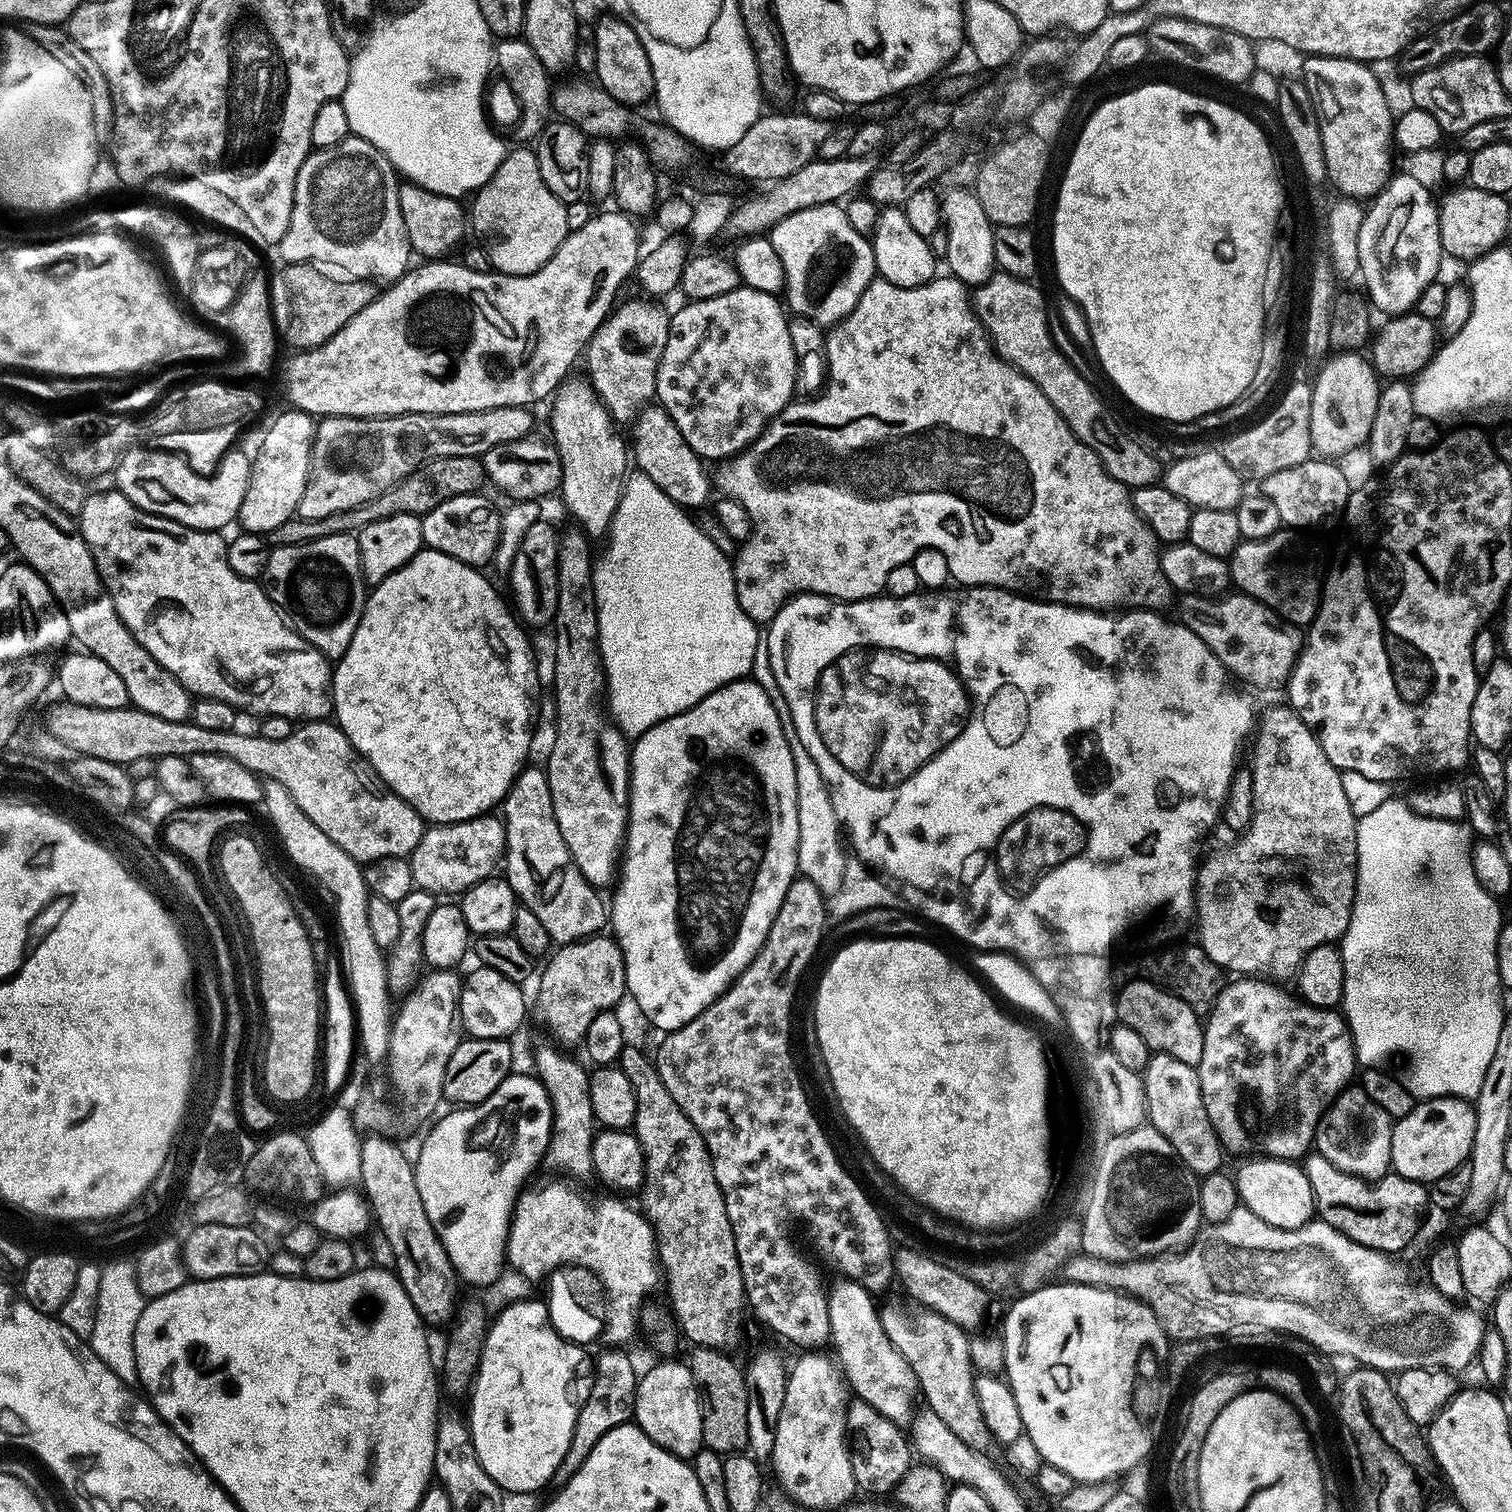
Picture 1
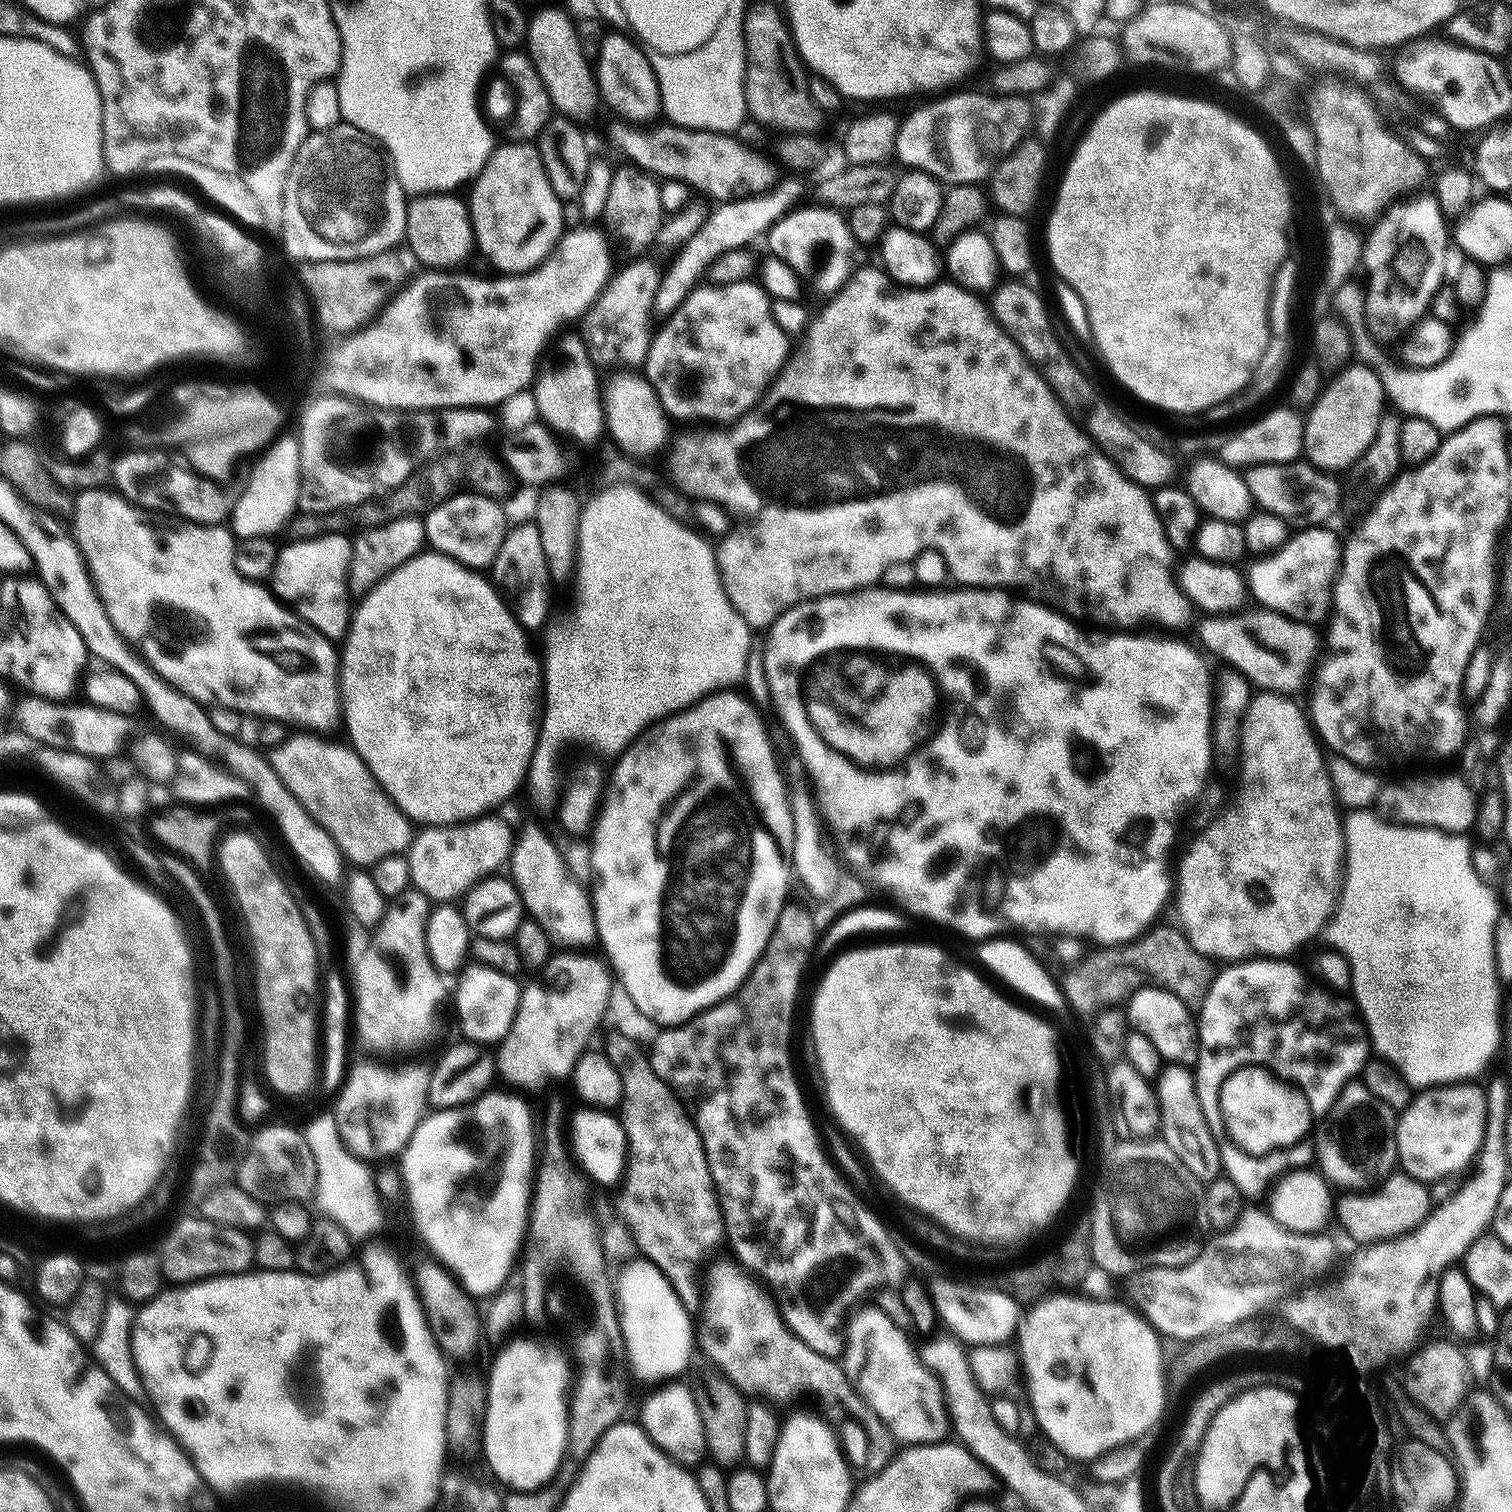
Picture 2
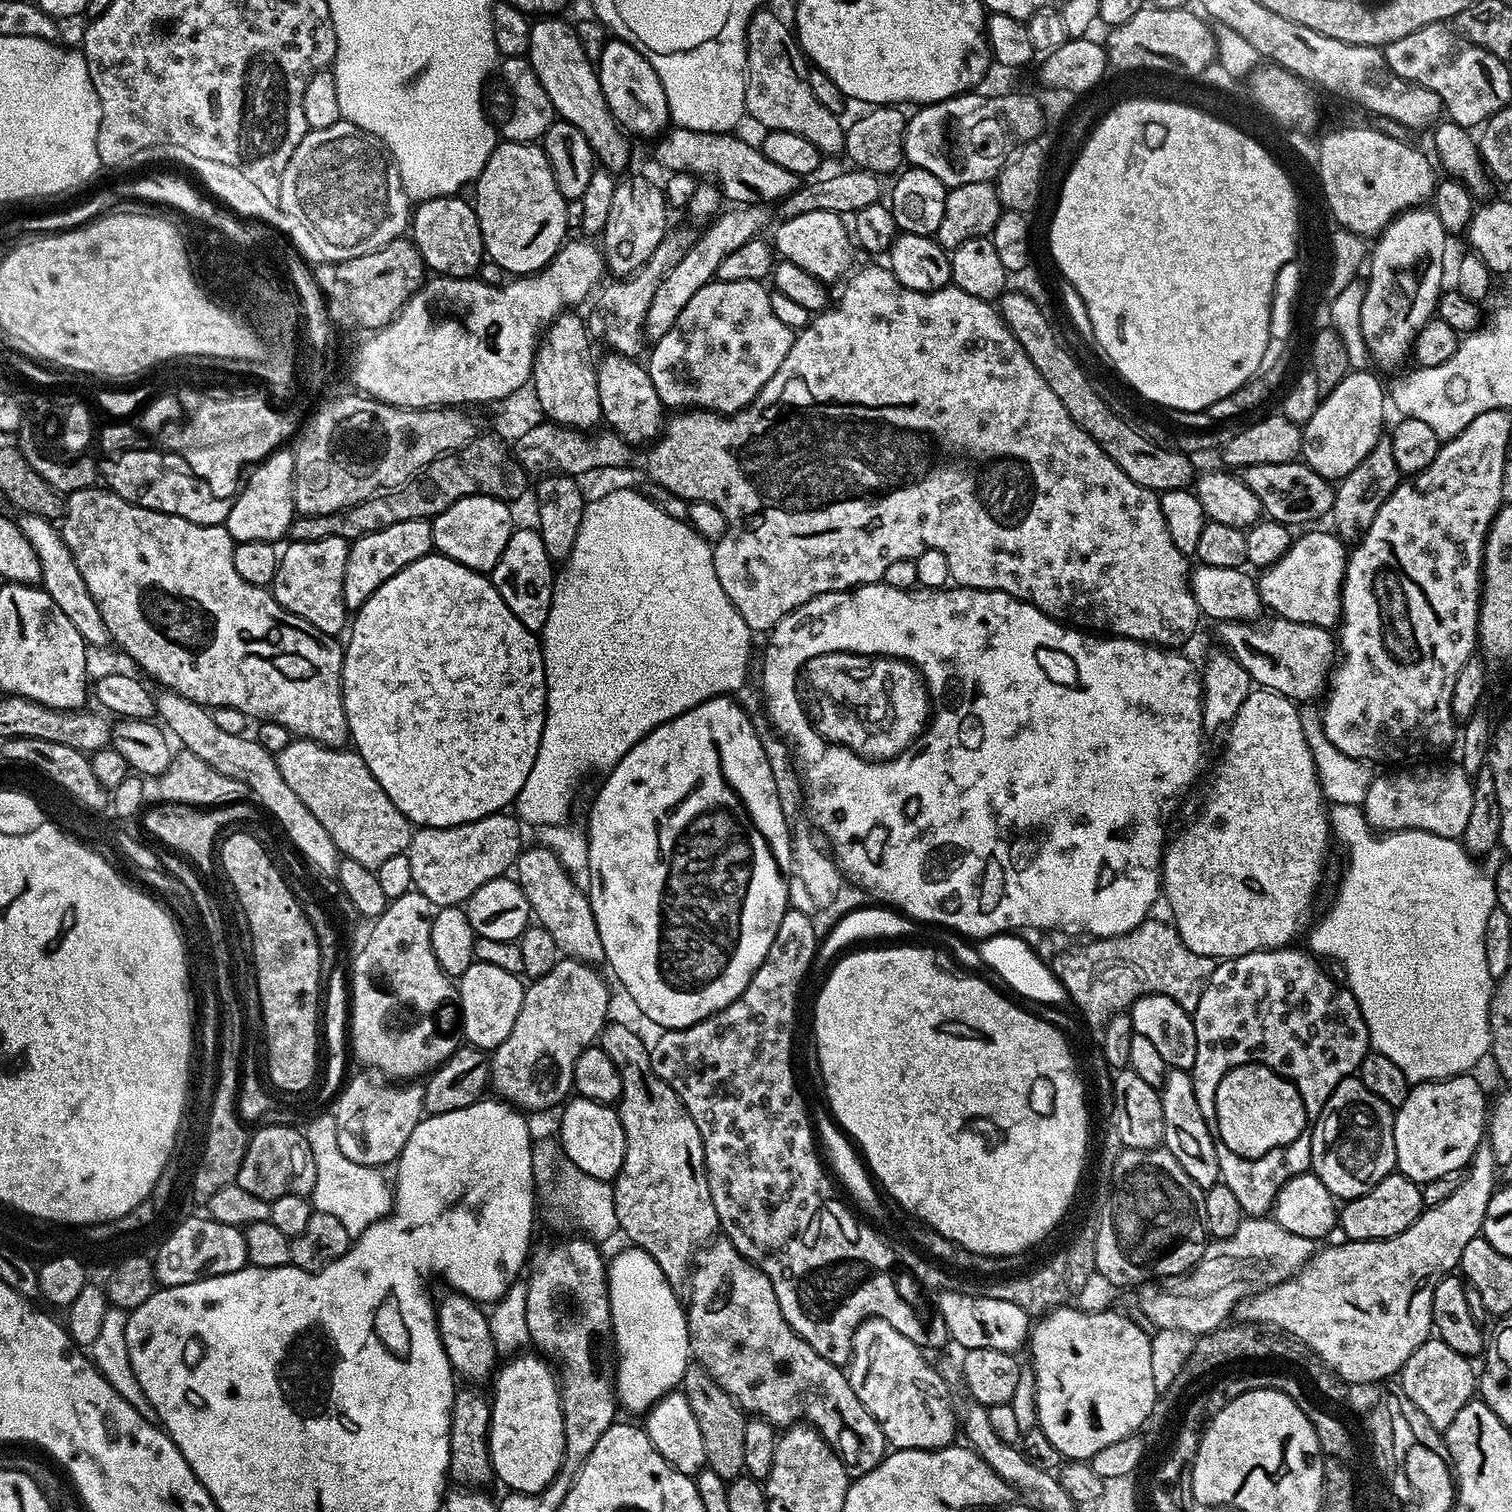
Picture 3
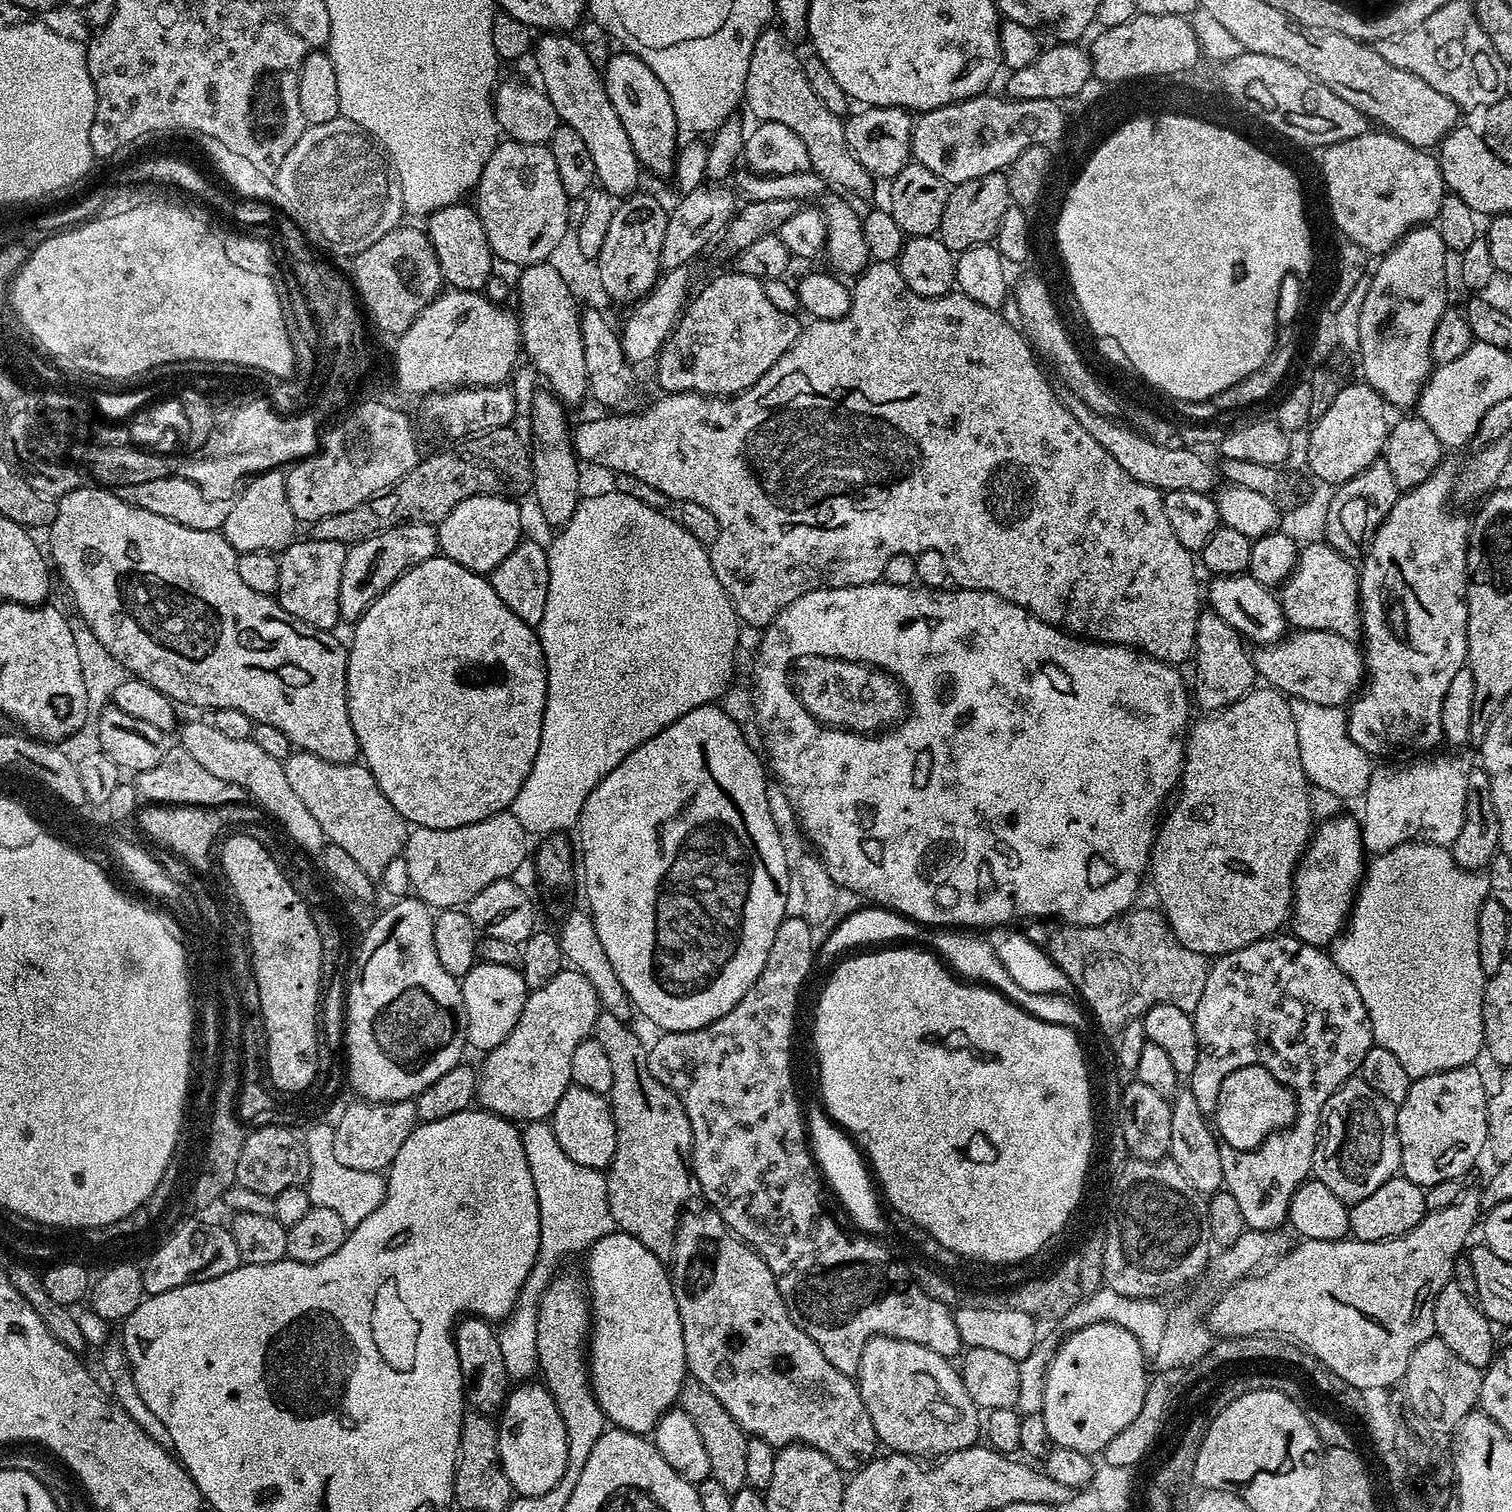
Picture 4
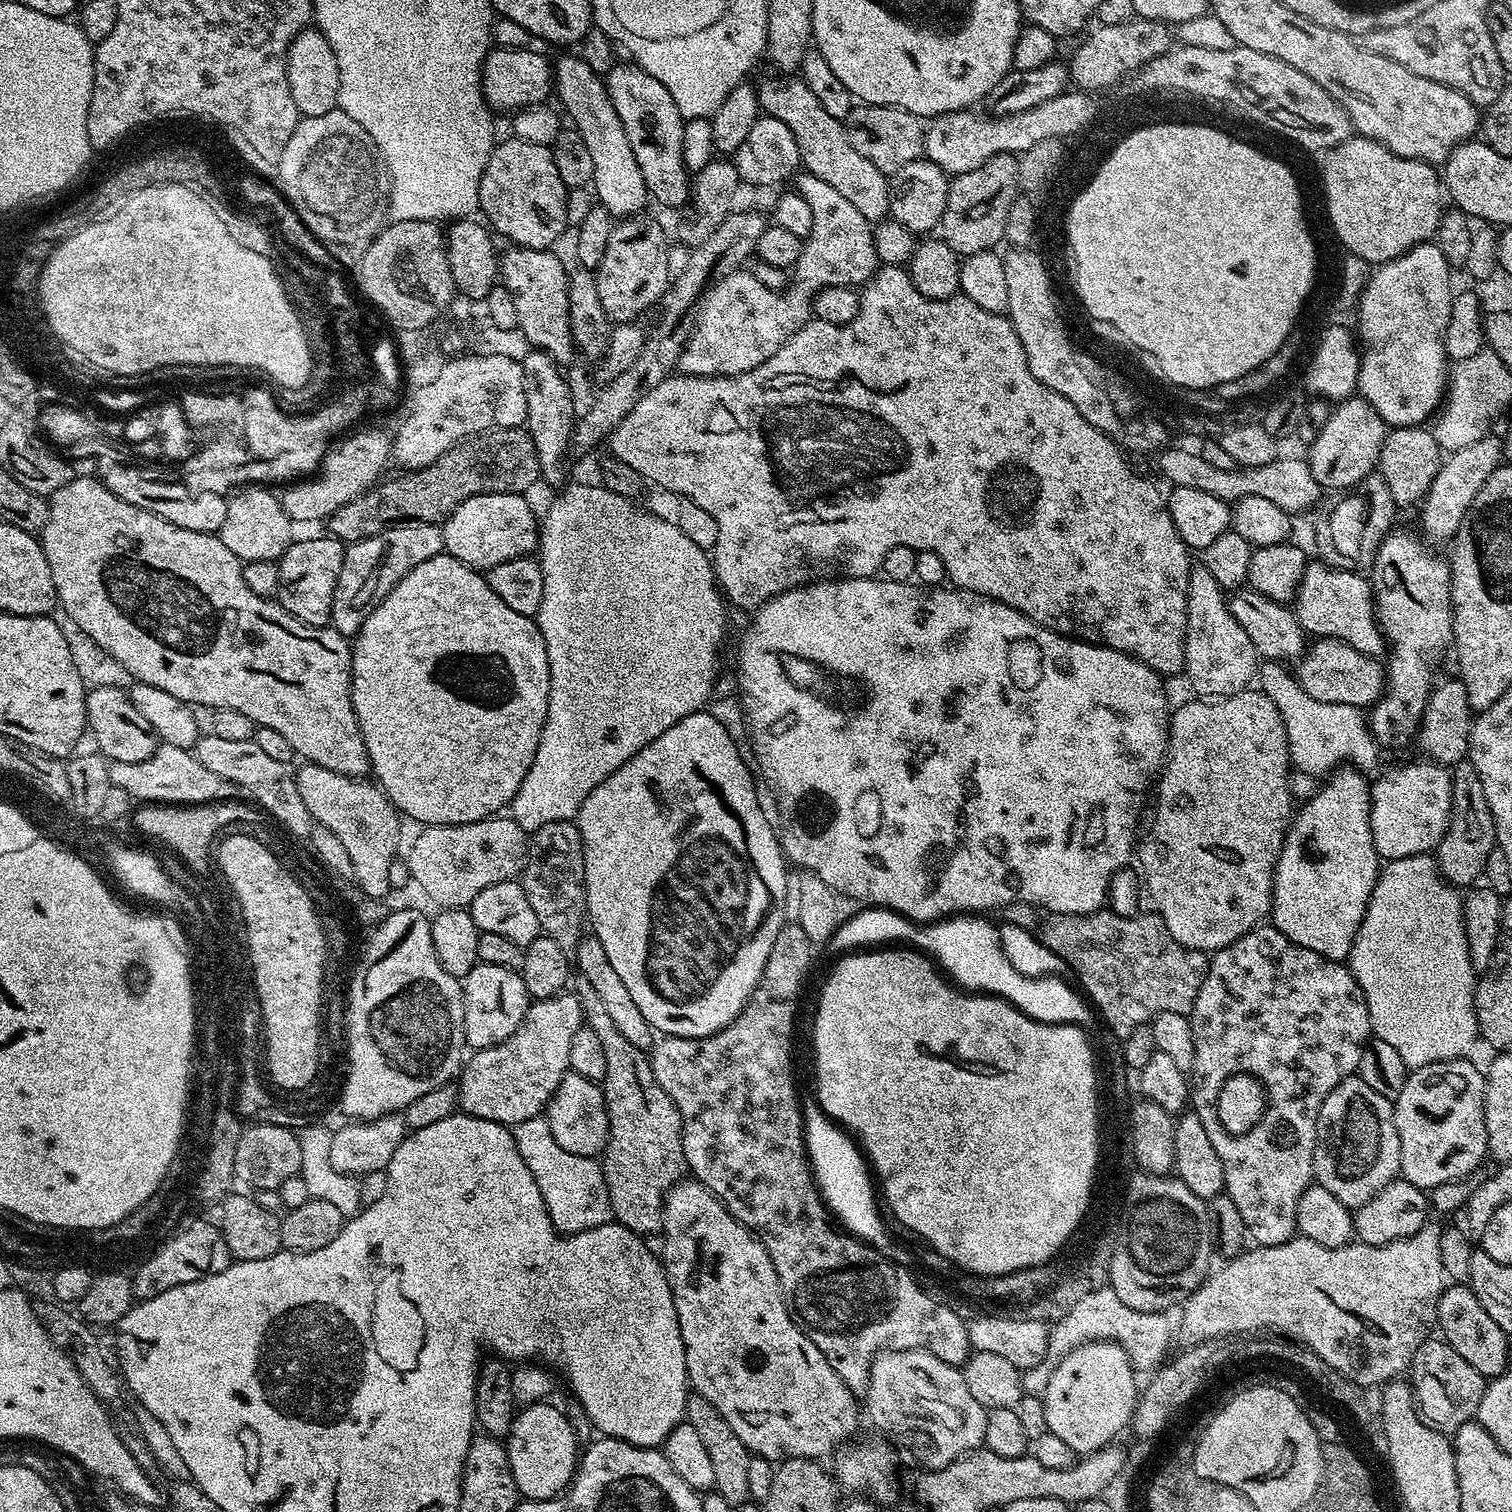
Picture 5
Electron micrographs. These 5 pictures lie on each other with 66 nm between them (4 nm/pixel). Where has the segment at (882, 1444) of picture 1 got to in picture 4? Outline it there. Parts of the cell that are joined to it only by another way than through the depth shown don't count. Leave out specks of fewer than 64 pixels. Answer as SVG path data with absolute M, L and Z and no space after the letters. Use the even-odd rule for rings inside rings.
M691 1210L685 1211L681 1215L680 1224L676 1228L676 1241L672 1247L672 1259L670 1261L672 1293L682 1322L684 1362L691 1379L702 1382L702 1386L706 1386L706 1390L710 1390L710 1394L714 1394L714 1398L718 1398L718 1402L722 1402L722 1406L726 1406L730 1418L734 1418L734 1422L738 1422L738 1426L748 1433L749 1437L765 1440L773 1446L808 1444L812 1448L822 1450L822 1454L826 1454L826 1458L830 1458L848 1474L863 1468L877 1455L878 1441L874 1430L874 1422L870 1422L870 1414L860 1397L857 1381L851 1376L842 1374L834 1366L830 1366L830 1362L826 1362L826 1354L822 1354L822 1350L818 1350L815 1342L793 1322L788 1313L788 1307L784 1305L784 1299L778 1290L770 1266L766 1266L766 1262L756 1252L756 1249L750 1247L749 1244L745 1244L739 1236L734 1235L717 1212L703 1211L698 1213L697 1216Z

